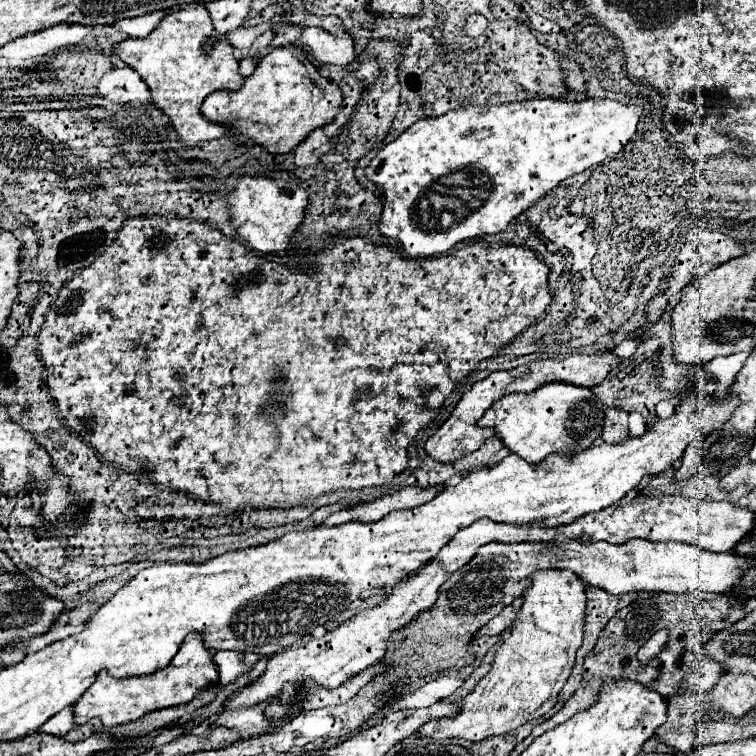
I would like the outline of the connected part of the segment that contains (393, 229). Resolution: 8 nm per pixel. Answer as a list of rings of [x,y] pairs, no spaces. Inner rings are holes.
[[[536,96],[524,102],[466,106],[438,118],[422,118],[394,142],[380,148],[364,170],[366,176],[382,188],[386,200],[378,228],[384,236],[398,240],[410,258],[446,254],[460,240],[502,232],[514,216],[530,208],[548,190],[558,186],[558,182],[622,152],[636,132],[640,114],[642,106],[608,98],[568,102]]]

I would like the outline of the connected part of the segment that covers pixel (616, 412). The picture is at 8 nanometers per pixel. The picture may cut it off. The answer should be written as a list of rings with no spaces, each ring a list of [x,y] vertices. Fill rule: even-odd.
[[[618,406],[606,408],[602,438],[606,442],[620,442],[620,438],[624,438],[626,434],[628,434],[628,412],[620,410]]]

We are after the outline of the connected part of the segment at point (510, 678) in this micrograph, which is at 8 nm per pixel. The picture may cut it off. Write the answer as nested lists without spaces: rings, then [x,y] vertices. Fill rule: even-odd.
[[[536,570],[522,594],[522,608],[498,646],[488,674],[462,700],[460,714],[430,720],[418,734],[440,738],[484,740],[506,734],[528,720],[544,716],[558,698],[574,666],[576,650],[584,638],[586,586],[572,570]]]

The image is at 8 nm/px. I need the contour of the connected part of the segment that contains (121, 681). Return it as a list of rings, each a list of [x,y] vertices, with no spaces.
[[[190,632],[172,662],[154,674],[134,678],[112,678],[108,672],[100,672],[92,688],[88,688],[86,694],[74,704],[76,724],[86,724],[94,716],[98,716],[106,728],[134,722],[154,710],[186,704],[200,690],[206,690],[216,682],[218,666],[212,660],[212,652],[208,652],[208,648],[204,646],[200,632]]]

